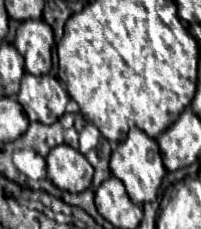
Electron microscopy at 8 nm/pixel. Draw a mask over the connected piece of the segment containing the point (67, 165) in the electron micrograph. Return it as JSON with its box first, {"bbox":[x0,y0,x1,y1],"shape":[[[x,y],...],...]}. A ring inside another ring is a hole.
{"bbox":[47,145,93,193],"shape":[[[59,145],[47,155],[47,177],[61,191],[81,193],[91,185],[93,167],[77,149]]]}

